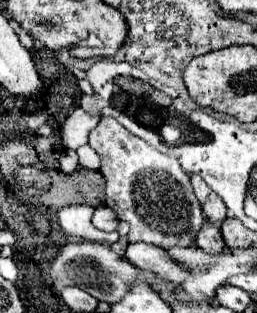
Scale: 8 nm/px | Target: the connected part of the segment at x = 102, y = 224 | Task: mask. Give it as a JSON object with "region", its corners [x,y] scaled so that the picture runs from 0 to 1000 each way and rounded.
{"region":[[[389,658],[389,665],[374,665],[374,684],[366,684],[366,696],[358,696],[358,716],[381,728],[381,735],[397,735],[397,741],[444,741],[451,735],[451,722],[459,722],[459,690],[451,690],[451,677],[436,677],[436,665],[420,665],[420,658]]]}

